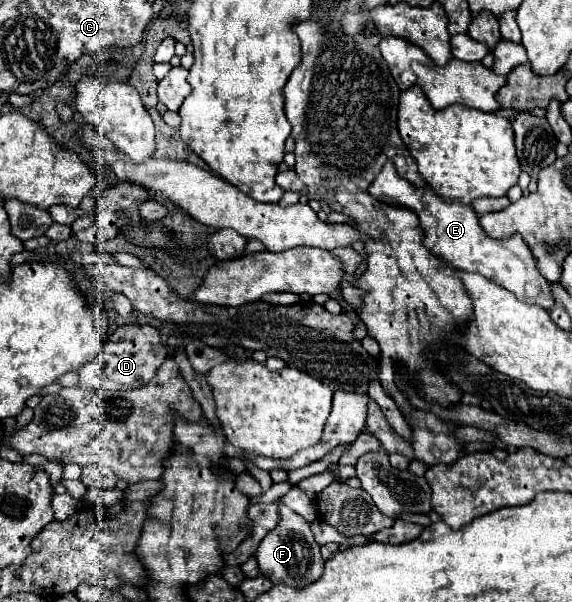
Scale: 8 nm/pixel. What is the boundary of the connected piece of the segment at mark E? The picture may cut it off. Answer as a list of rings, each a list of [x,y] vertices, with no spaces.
[[[391,160],[385,162],[385,166],[377,174],[377,178],[371,182],[369,194],[375,200],[385,202],[389,206],[401,206],[401,208],[413,210],[417,214],[419,222],[421,222],[423,232],[425,232],[423,244],[437,258],[445,260],[453,268],[465,270],[465,272],[477,272],[477,274],[481,274],[481,276],[485,276],[493,282],[501,284],[509,292],[515,292],[515,296],[521,302],[537,304],[545,310],[549,310],[549,306],[553,306],[555,300],[553,300],[549,282],[537,270],[537,260],[533,258],[529,246],[525,246],[525,242],[519,234],[513,234],[509,238],[491,238],[491,236],[487,236],[481,230],[477,212],[471,206],[463,204],[461,200],[447,202],[445,198],[439,198],[431,188],[413,186],[411,182],[407,182],[405,178],[401,178],[397,174],[395,164]]]

